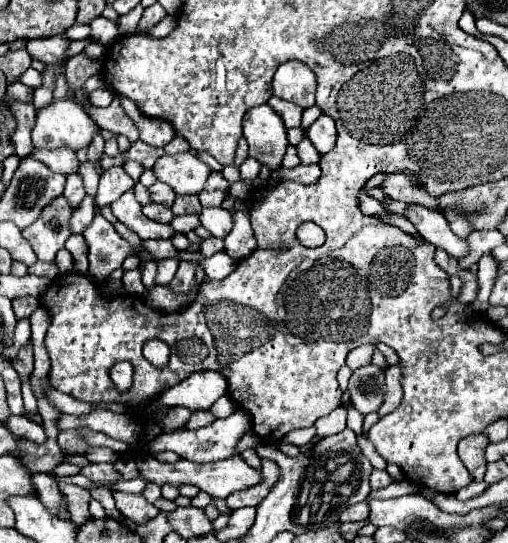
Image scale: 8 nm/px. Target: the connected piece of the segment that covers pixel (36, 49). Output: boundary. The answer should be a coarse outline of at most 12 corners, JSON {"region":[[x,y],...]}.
{"region":[[66,35],[26,43],[32,59],[60,63],[68,47]]}

